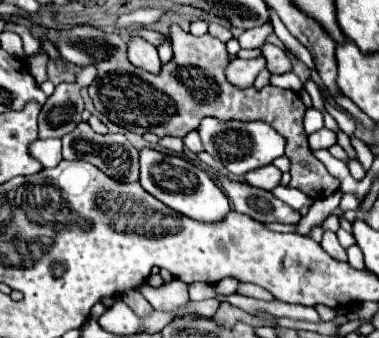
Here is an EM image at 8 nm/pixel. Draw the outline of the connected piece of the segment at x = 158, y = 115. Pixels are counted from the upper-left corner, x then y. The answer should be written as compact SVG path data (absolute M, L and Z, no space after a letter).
M77 25L71 29L49 29L49 27L29 27L31 35L39 39L41 51L27 59L31 75L41 83L45 77L47 65L47 51L43 49L43 37L47 37L61 57L75 67L83 69L87 65L95 65L97 77L87 87L89 97L95 103L95 109L107 115L113 123L123 125L131 131L131 127L143 127L157 137L183 137L187 131L199 127L201 117L217 117L217 119L263 119L277 133L281 133L287 141L285 155L291 159L291 183L289 187L301 189L311 199L325 199L327 195L335 193L339 181L329 175L325 165L311 153L307 145L307 133L303 129L303 113L305 105L295 91L279 89L273 85L265 85L263 89L247 87L239 89L231 85L225 77L225 67L229 63L227 47L223 41L201 35L195 37L185 33L179 25L171 25L171 39L173 39L173 59L163 65L163 69L153 75L141 67L135 67L127 59L127 47L119 33L107 33L93 25Z

